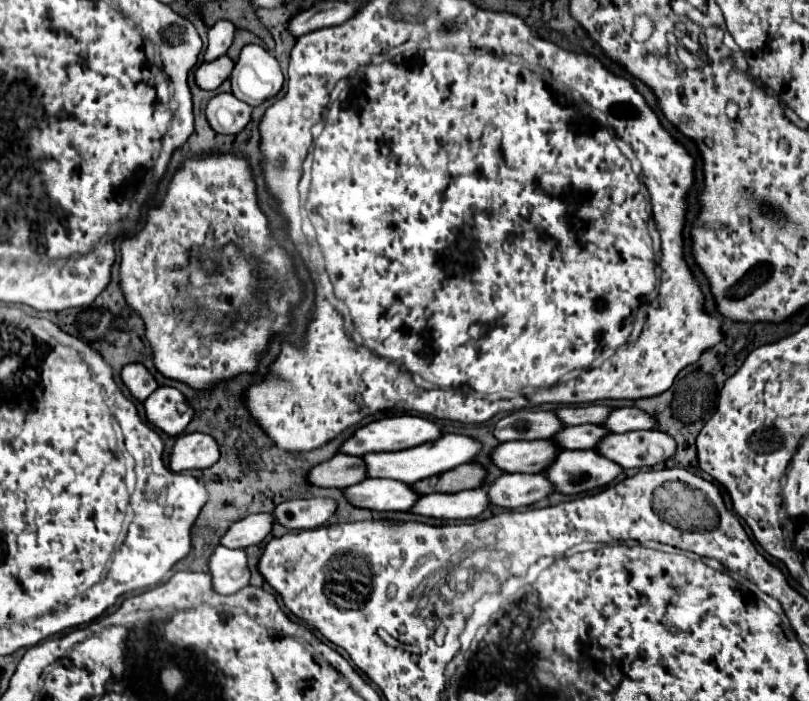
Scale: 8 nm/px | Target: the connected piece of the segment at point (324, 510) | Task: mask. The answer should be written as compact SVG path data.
M291 499L275 509L275 519L287 529L315 529L321 527L337 509L335 499Z

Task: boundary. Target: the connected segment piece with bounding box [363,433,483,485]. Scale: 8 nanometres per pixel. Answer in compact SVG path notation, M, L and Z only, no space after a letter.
M445 433L443 437L439 437L439 441L419 445L415 449L403 449L403 453L367 453L367 457L363 457L363 459L367 465L369 477L397 479L397 481L413 485L415 481L433 477L437 473L451 471L467 461L473 461L473 457L477 457L481 453L481 447L483 447L481 441L477 441L475 437L461 435L461 433Z

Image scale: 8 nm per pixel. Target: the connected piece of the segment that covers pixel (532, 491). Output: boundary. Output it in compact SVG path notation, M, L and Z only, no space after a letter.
M505 473L489 485L491 503L505 509L533 505L535 501L549 497L551 493L555 493L555 485L551 485L551 481L543 473Z

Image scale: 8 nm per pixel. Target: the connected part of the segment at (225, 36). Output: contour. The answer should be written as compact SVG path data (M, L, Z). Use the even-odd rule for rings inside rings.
M219 21L209 29L209 45L205 51L205 61L217 59L227 53L235 37L235 25L231 21Z

